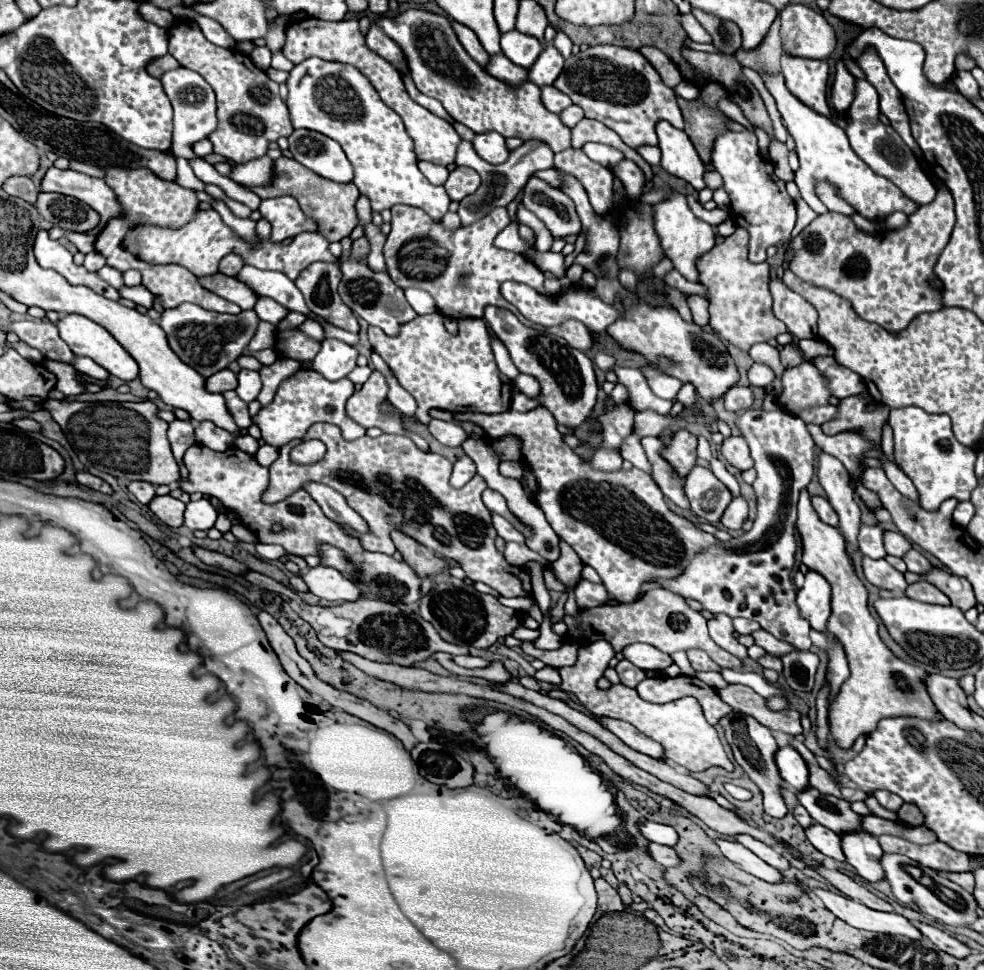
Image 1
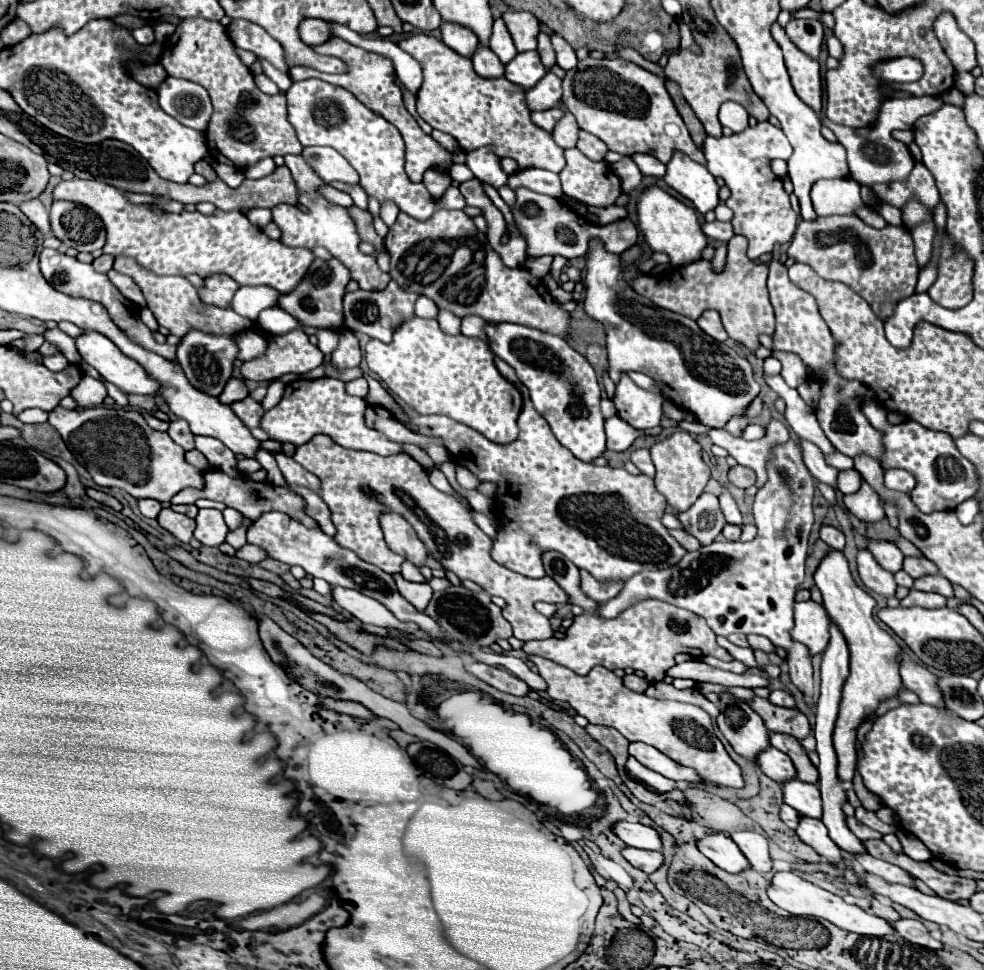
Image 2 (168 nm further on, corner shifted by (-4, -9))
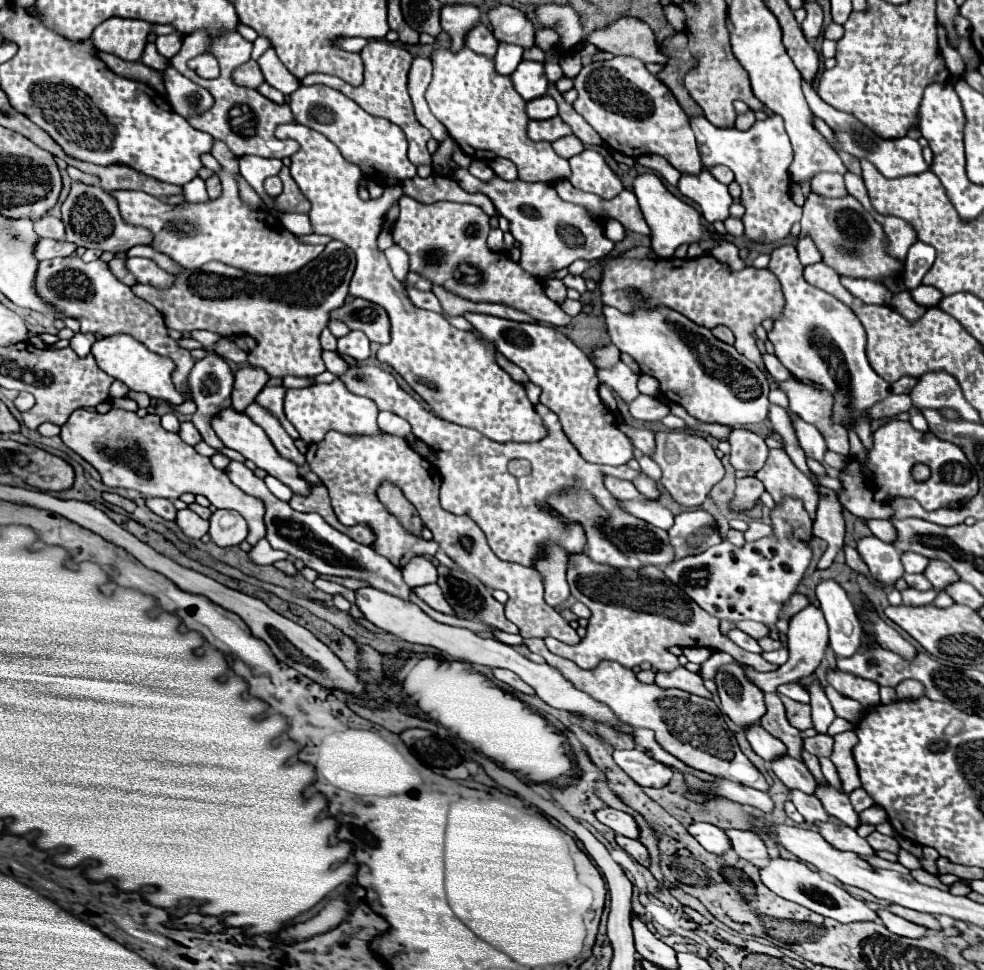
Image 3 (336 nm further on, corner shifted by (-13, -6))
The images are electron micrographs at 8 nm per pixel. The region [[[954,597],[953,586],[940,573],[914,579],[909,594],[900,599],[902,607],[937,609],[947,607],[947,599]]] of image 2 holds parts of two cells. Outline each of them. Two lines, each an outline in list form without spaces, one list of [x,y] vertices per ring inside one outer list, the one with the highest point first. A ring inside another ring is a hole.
[[[940,573],[914,579],[913,588],[918,591],[938,593],[949,598],[954,597],[952,583]]]
[[[911,588],[909,594],[900,599],[902,607],[924,607],[925,609],[937,609],[947,607],[948,597],[941,596],[938,593],[918,591]]]

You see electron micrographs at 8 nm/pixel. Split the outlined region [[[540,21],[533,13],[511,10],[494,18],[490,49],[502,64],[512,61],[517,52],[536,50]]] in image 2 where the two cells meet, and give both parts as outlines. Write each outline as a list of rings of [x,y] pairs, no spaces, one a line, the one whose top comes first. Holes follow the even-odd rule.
[[[511,10],[503,13],[502,20],[505,20],[506,29],[518,52],[537,49],[540,21],[533,16],[533,13]]]
[[[502,17],[494,18],[490,36],[490,49],[497,55],[498,60],[502,61],[502,64],[508,64],[509,61],[512,61],[514,55],[517,55],[518,51]]]

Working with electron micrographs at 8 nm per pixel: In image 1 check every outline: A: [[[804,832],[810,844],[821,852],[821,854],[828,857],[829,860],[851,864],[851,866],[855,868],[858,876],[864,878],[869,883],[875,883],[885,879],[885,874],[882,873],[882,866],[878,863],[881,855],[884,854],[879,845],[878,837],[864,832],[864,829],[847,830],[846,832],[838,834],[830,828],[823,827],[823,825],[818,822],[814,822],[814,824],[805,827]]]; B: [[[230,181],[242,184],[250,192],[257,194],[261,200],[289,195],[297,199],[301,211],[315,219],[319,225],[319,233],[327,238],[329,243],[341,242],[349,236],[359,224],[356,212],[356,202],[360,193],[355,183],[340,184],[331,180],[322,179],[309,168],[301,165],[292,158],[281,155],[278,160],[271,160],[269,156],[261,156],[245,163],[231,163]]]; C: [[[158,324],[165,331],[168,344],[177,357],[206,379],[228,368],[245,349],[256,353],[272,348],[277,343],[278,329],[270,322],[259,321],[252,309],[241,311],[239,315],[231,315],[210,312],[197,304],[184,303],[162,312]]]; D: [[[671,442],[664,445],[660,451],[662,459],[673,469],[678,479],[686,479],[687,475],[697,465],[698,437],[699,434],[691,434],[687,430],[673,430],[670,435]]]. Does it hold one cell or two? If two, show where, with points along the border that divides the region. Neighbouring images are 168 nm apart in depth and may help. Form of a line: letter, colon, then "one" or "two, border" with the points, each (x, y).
A: two, border (839, 834), (841, 853), (845, 858), (845, 862)
B: two, border (274, 160), (269, 180), (264, 184), (247, 187)
C: two, border (260, 321), (246, 345), (247, 348)
D: one

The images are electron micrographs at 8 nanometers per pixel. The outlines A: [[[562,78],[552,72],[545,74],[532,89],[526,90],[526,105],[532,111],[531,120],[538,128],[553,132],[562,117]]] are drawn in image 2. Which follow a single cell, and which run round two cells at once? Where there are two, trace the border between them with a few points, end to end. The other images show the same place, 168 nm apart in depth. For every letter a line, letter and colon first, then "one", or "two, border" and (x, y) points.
A: two, border (560, 105), (546, 108), (543, 111), (532, 112)

